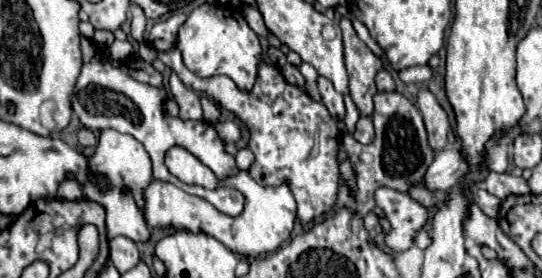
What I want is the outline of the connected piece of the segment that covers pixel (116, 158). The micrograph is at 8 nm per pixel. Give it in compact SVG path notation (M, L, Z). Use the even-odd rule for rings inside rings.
M104 129L96 153L90 157L90 169L96 175L102 175L108 183L108 189L102 193L96 185L86 183L82 187L84 199L94 201L104 207L106 211L106 229L108 229L108 239L114 239L116 235L124 235L132 241L148 241L150 233L142 215L144 199L142 199L142 189L150 183L152 179L152 163L150 157L140 141L136 141L132 135L118 133L114 129Z

